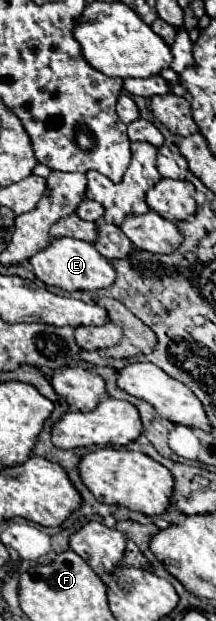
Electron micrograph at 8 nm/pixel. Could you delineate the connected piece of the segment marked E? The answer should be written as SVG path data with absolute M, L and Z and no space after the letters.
M62 237L62 239L52 239L50 247L42 249L40 253L36 253L30 261L34 275L52 287L64 289L68 293L84 289L84 291L96 291L96 289L106 289L116 281L116 273L114 267L110 265L110 261L106 257L102 257L94 245L86 243L86 241L78 241L72 237Z

